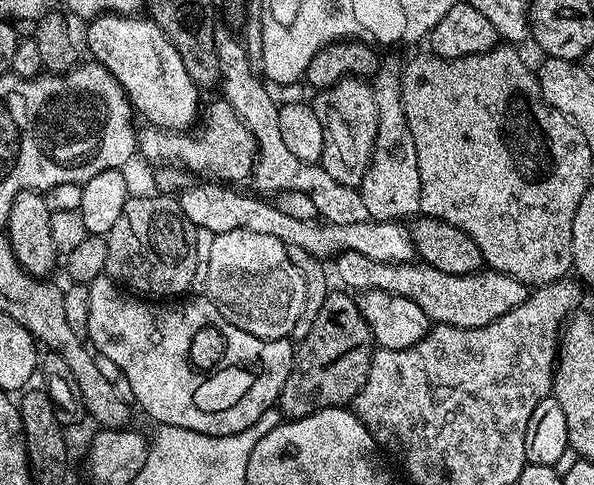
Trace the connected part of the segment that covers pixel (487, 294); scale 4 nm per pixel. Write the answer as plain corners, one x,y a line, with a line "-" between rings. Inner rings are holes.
347,251
336,256
334,263
336,263
335,279
337,276
345,284
341,284
345,289
356,294
366,290
386,290
390,294
410,298
410,302
418,302
418,306
422,306
429,321
436,324
484,328
490,322
502,318
502,314
510,314
510,310
522,306
522,302
526,302
530,294
529,285
518,282
518,278
510,278
510,274
491,270
459,276
446,274
423,262
393,264
388,258
384,262
376,262
364,254

